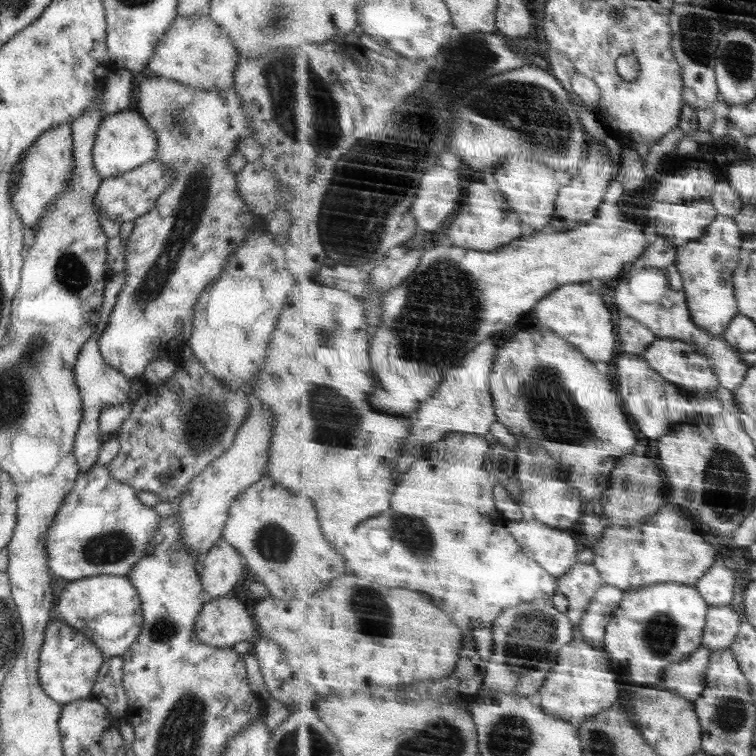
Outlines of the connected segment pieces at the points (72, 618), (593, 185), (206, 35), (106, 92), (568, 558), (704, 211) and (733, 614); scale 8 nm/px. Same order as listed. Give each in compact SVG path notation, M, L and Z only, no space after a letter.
M98 575L68 581L53 606L52 618L73 626L100 650L103 656L121 657L141 631L141 600L127 575Z
M590 143L592 148L592 156L588 158L586 164L581 167L580 176L574 176L571 183L566 184L564 192L560 194L556 216L549 225L549 230L553 232L564 232L568 230L576 230L582 225L588 224L590 220L594 220L600 212L600 206L604 204L604 198L608 194L608 186L612 184L617 170L616 165L612 163L612 158L606 153L604 145Z
M176 15L169 29L158 41L148 68L161 77L202 90L230 90L235 85L234 74L239 52L233 40L209 15L185 17Z
M116 70L102 80L103 90L100 92L101 111L103 116L114 114L128 109L134 105L132 101L132 72L128 70Z
M536 518L531 520L509 520L508 530L512 530L516 541L523 547L524 554L530 558L535 558L550 574L560 578L568 574L575 564L583 563L583 553L578 553L580 546L578 540L572 536L570 530L559 529Z
M710 199L670 204L656 201L650 210L650 218L656 220L657 232L668 236L672 244L688 244L706 236L711 224L720 216Z
M711 605L704 645L712 652L730 648L739 637L743 621L732 605Z

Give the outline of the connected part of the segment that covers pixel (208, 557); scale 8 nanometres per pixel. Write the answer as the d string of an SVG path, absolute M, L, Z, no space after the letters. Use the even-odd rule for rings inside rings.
M218 540L208 554L202 556L195 567L201 587L209 599L226 596L240 582L244 574L244 560L224 540Z

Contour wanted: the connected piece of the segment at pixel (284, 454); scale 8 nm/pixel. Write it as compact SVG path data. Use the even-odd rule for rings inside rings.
M302 280L296 282L287 296L286 304L279 314L273 333L268 341L268 356L265 358L265 365L256 374L254 380L251 380L253 390L253 400L259 401L263 407L272 412L274 417L274 428L272 440L268 455L268 477L274 482L281 484L296 496L312 496L315 499L316 506L320 506L320 520L324 522L323 531L332 545L338 546L340 542L351 540L350 534L354 534L358 526L368 520L376 517L392 506L392 496L395 496L395 490L398 489L401 479L396 479L395 464L402 459L403 446L408 445L408 438L412 436L412 429L416 424L409 417L396 417L386 415L386 412L378 411L372 404L372 394L377 389L377 380L375 367L372 366L371 359L371 337L370 324L367 321L367 310L364 302L351 292L340 290L339 288L319 283L316 280Z

